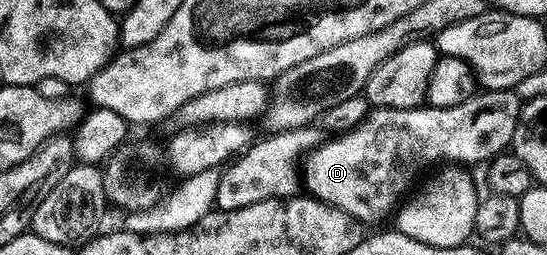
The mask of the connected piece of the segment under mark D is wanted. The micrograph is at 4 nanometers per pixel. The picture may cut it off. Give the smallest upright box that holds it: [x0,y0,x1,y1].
[303,90,523,226]

